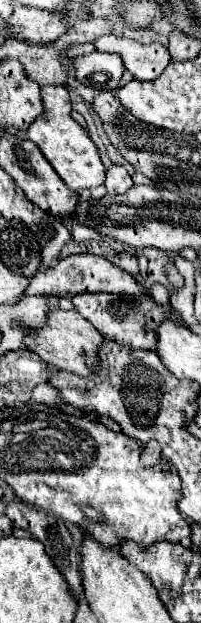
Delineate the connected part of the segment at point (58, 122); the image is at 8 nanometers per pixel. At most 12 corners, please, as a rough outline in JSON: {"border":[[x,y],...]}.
{"border":[[43,85],[27,137],[71,191],[103,185],[65,85]]}

